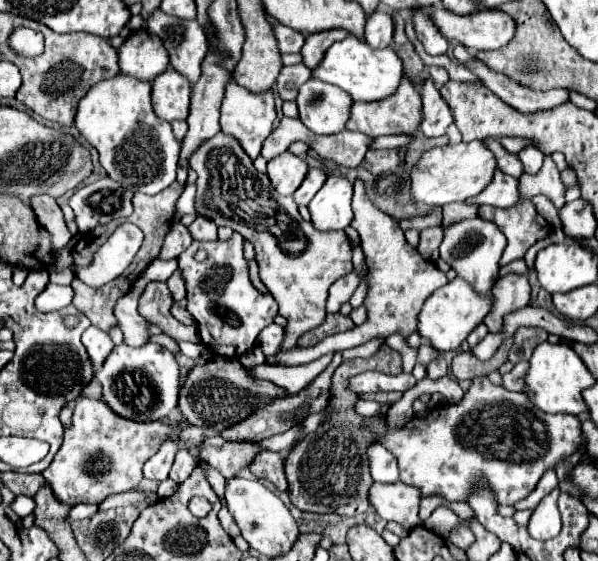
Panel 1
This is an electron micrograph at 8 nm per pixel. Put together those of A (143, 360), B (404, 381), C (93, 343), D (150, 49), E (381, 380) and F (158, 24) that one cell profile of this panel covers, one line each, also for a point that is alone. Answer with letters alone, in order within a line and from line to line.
A
B E
C
D
F

